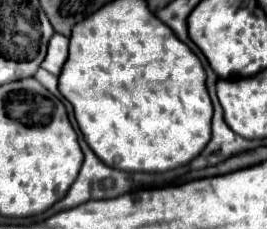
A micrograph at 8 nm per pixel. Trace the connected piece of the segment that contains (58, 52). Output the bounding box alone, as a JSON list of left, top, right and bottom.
[43,33,69,75]

